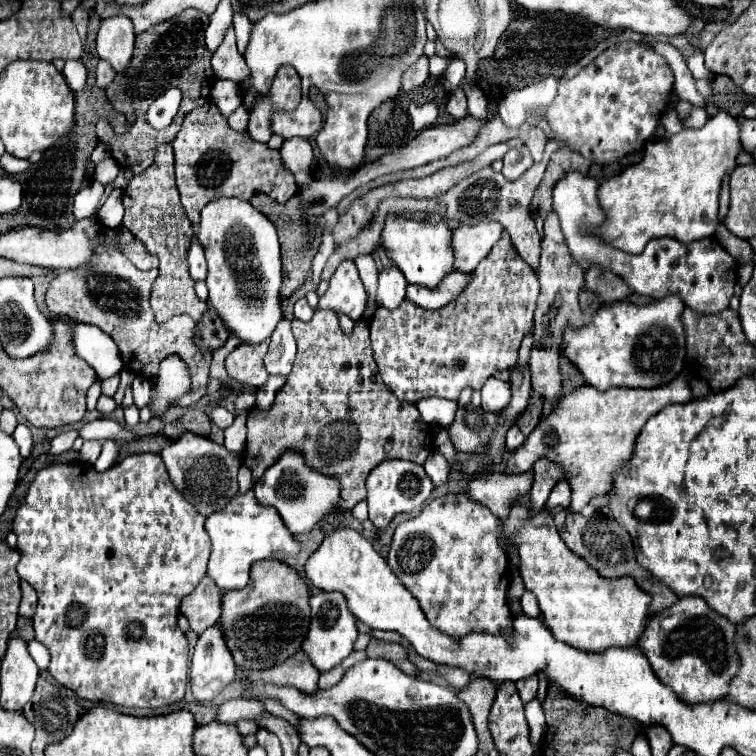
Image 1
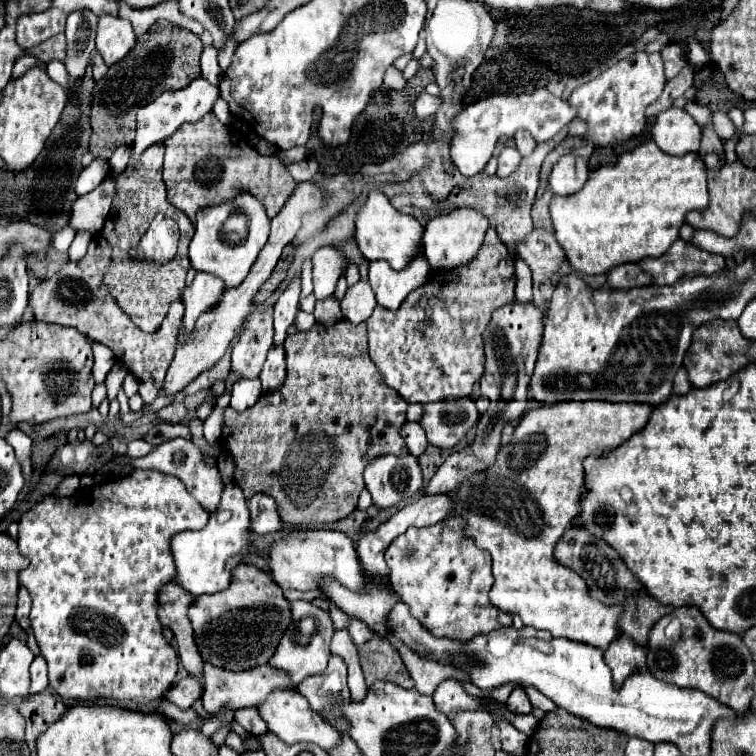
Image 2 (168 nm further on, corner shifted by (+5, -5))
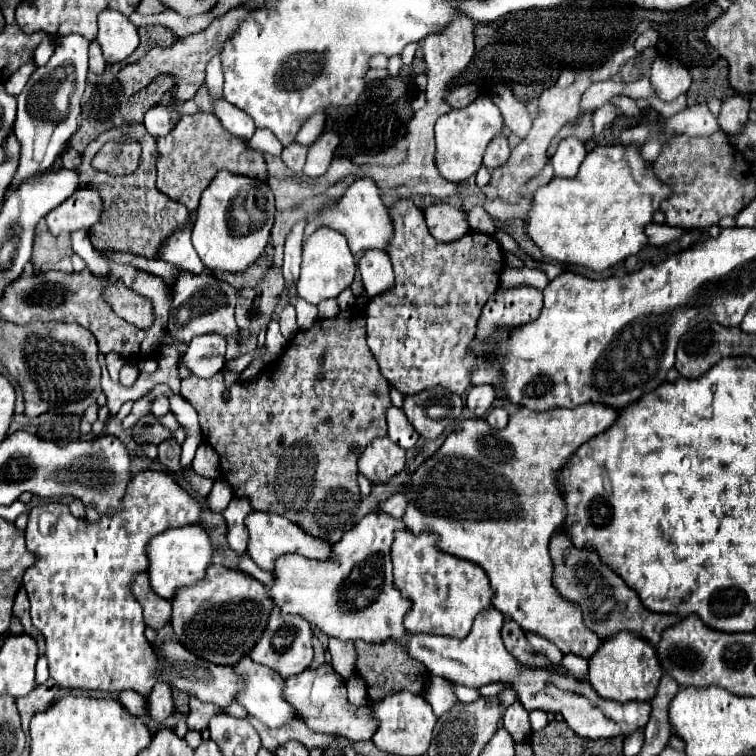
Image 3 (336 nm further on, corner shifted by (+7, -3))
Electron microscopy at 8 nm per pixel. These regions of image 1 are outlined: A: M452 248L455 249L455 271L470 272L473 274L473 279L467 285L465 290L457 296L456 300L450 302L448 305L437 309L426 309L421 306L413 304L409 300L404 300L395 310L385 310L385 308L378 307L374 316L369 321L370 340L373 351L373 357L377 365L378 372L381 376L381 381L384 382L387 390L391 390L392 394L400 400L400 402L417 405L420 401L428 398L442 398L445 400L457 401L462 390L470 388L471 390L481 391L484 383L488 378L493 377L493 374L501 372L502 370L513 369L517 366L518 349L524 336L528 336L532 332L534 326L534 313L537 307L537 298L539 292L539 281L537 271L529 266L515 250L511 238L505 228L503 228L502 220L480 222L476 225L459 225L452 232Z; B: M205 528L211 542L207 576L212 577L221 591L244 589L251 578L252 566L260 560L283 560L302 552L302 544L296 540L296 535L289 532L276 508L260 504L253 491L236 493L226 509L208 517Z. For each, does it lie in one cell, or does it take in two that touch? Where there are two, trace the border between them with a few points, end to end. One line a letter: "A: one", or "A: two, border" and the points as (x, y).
A: two, border (504, 230), (498, 242), (475, 267), (473, 273)
B: one

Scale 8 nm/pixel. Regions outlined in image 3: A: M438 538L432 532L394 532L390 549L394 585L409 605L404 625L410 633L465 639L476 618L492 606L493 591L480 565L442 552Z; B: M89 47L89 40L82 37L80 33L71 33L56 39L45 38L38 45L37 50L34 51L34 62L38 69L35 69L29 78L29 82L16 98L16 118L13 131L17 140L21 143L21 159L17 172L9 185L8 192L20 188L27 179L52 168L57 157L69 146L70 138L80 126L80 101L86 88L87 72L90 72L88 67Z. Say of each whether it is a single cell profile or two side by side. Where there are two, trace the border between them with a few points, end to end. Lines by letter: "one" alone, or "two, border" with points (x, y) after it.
A: one
B: two, border (55, 39), (54, 49), (49, 60), (37, 67)

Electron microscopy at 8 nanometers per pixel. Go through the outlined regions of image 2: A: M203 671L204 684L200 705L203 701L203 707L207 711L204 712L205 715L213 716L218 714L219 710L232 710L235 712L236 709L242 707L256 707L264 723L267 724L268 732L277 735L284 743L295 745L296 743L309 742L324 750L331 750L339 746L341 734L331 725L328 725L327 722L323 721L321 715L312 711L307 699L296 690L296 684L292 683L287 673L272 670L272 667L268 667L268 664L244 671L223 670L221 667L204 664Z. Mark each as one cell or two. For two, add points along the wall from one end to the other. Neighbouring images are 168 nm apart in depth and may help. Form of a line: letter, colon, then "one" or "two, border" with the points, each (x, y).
A: two, border (295, 689), (277, 687), (256, 706)

